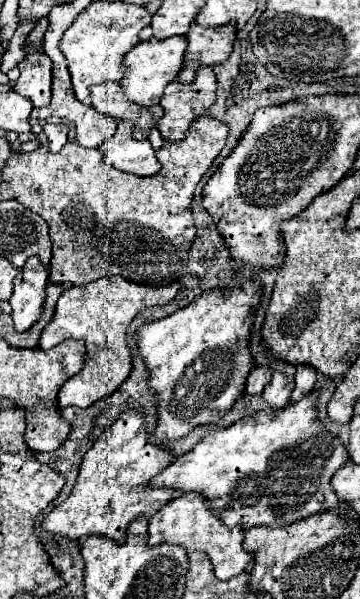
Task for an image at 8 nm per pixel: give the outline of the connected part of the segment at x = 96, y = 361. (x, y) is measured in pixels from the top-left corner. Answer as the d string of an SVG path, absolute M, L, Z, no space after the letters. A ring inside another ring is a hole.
M103 276L85 286L71 286L69 290L65 290L57 300L51 322L43 328L39 336L39 348L41 346L53 348L61 340L77 338L85 342L87 358L83 370L71 376L61 386L57 394L57 406L87 408L95 400L111 394L129 376L131 370L131 352L125 342L125 332L129 322L135 318L135 314L141 308L169 304L179 288L181 288L179 282L173 282L169 286L143 286L143 284L133 284L121 276Z

